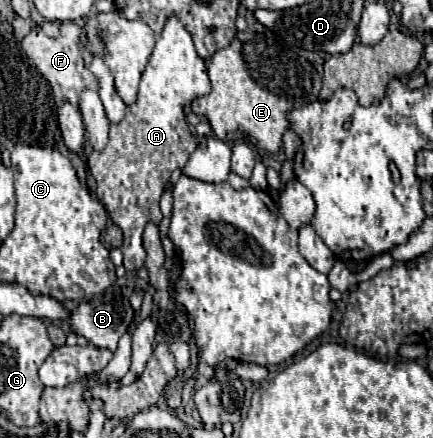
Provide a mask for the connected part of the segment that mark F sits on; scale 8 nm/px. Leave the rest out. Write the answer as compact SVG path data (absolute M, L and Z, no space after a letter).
M64 21L60 25L60 35L56 39L52 39L48 35L32 29L30 35L26 35L24 41L22 41L22 49L26 51L28 59L36 65L36 69L52 85L52 91L54 91L56 101L66 101L66 103L78 105L80 93L84 89L98 91L98 79L92 75L92 71L84 65L84 59L82 59L82 51L80 51L82 33L84 33L84 29L80 25L76 25L74 21Z

